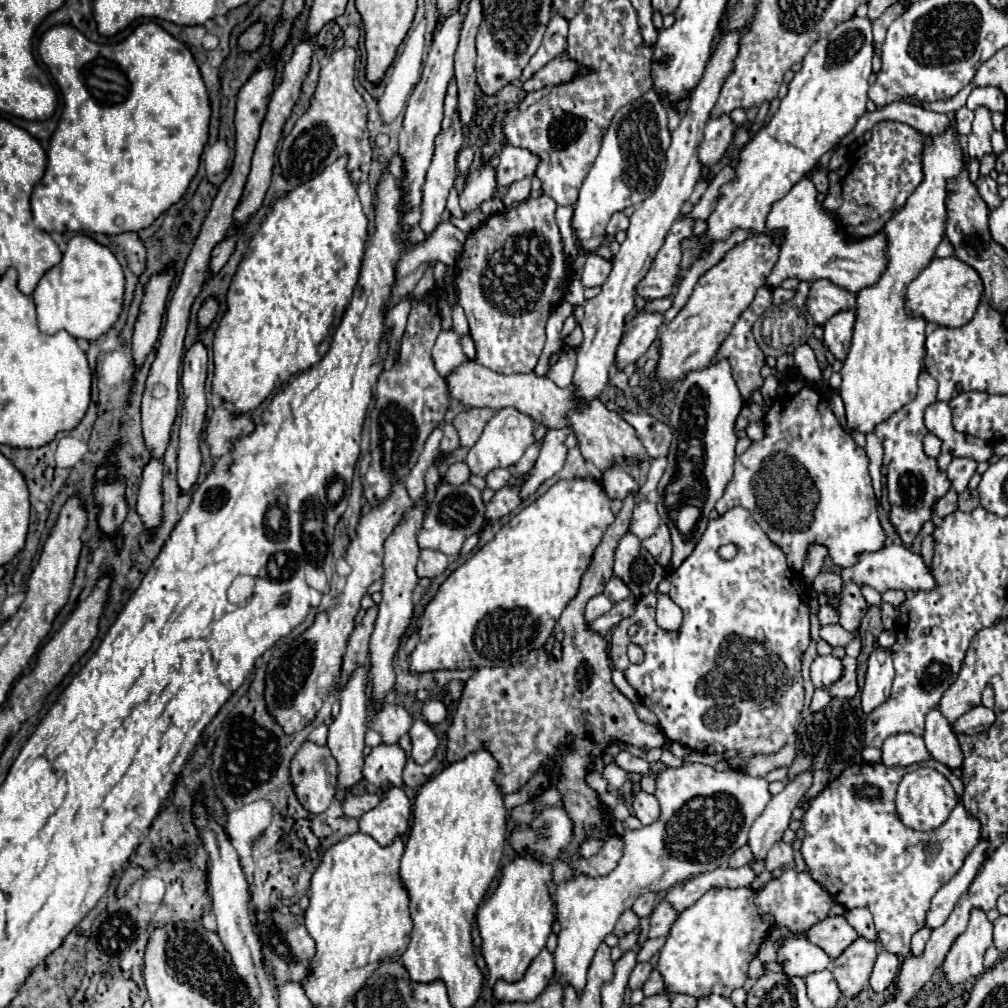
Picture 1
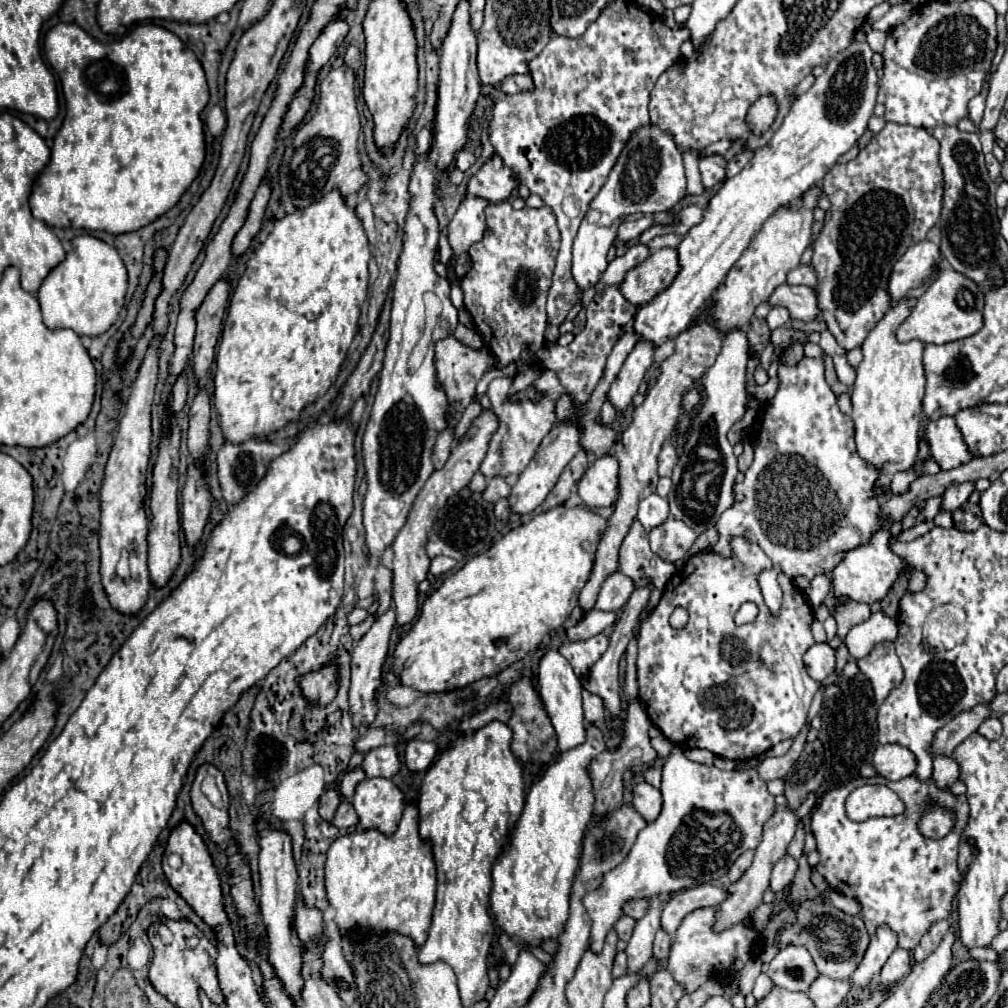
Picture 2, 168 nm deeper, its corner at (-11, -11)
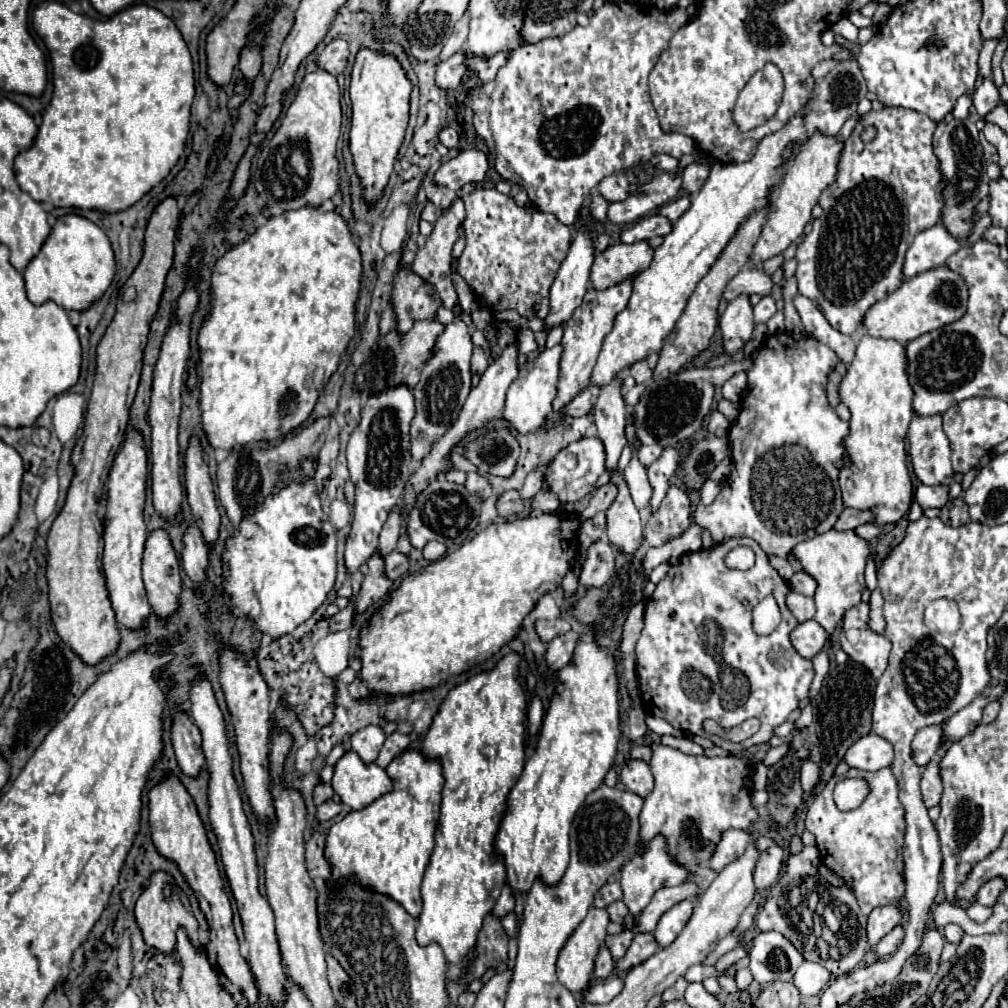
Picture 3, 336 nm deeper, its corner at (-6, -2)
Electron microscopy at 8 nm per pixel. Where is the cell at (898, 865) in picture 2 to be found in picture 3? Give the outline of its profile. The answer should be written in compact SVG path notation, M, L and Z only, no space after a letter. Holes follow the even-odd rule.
M889 768L877 772L849 770L845 776L833 776L807 810L805 826L817 838L819 858L855 892L861 912L869 914L877 904L889 904L905 896L901 846L905 836L905 808L897 798L897 780ZM845 778L863 778L869 786L865 802L855 810L839 810L833 802L833 788Z

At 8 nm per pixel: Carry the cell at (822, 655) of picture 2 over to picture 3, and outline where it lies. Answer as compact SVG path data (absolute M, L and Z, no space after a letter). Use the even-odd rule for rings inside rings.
M805 620L799 622L793 632L791 632L791 642L795 646L795 650L803 656L803 658L813 658L821 646L825 644L827 634L823 630L823 626L817 620Z

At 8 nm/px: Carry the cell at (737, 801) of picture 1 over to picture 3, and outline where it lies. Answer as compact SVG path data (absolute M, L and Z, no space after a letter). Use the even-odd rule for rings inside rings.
M651 744L651 770L655 776L655 788L645 798L641 812L639 842L649 842L653 834L665 834L669 852L683 866L695 868L699 862L707 862L713 854L717 838L729 828L747 830L757 820L757 810L751 806L751 766L741 758L707 758L689 756L677 748Z

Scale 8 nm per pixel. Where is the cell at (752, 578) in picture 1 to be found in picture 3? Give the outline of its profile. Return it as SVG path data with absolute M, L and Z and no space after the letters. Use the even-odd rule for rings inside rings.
M731 538L729 542L717 544L715 548L683 554L679 562L671 566L667 576L657 584L653 596L645 604L645 626L641 630L641 638L637 640L637 674L645 712L667 720L671 726L689 736L705 736L715 746L731 752L769 742L773 738L773 730L781 726L799 706L799 700L807 696L815 676L811 660L799 656L799 652L791 646L789 634L793 626L797 626L797 620L785 606L787 592L787 582L777 574L775 568L771 568L767 554L751 538ZM737 546L749 546L755 552L755 564L751 570L731 570L725 566L727 552ZM763 596L775 596L783 616L777 630L769 636L755 634L751 626L751 610L759 600L763 600ZM707 718L719 722L721 728L733 728L743 724L747 718L759 718L761 728L745 742L733 744L719 736L707 734L703 730L703 720Z

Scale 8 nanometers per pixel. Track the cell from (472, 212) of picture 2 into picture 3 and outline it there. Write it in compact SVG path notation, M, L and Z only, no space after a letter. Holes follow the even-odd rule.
M455 200L451 210L447 214L443 214L435 226L433 226L433 232L425 238L425 246L417 250L415 254L415 260L411 264L411 270L421 276L427 284L431 284L439 296L439 302L443 308L449 310L449 306L453 306L453 302L457 302L457 292L453 288L453 282L451 282L451 250L453 250L453 244L457 242L459 234L457 234L457 228L459 224L465 220L465 206L463 206L463 200Z

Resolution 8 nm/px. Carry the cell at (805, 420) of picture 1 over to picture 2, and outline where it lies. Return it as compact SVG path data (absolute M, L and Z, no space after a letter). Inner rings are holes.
M804 357L804 361L796 367L780 365L778 375L782 379L780 389L766 407L756 429L754 461L744 473L744 481L734 487L734 507L724 511L716 521L720 539L714 545L714 551L729 558L732 555L730 539L746 535L750 541L756 541L766 555L770 555L776 571L782 571L792 579L800 575L812 579L820 573L830 573L848 551L870 543L874 533L878 533L882 525L880 501L874 495L878 469L860 459L854 443L854 423L838 409L836 395L824 381L822 357Z

